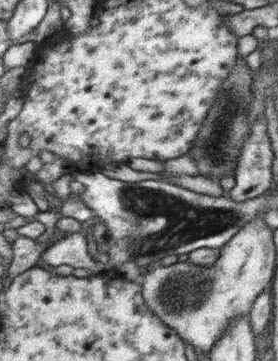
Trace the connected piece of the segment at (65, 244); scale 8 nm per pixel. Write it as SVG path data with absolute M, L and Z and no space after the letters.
M86 232L72 233L60 239L41 254L36 266L49 264L50 266L72 266L72 268L88 268L92 275L109 274L114 268L108 263L97 262L88 253Z

